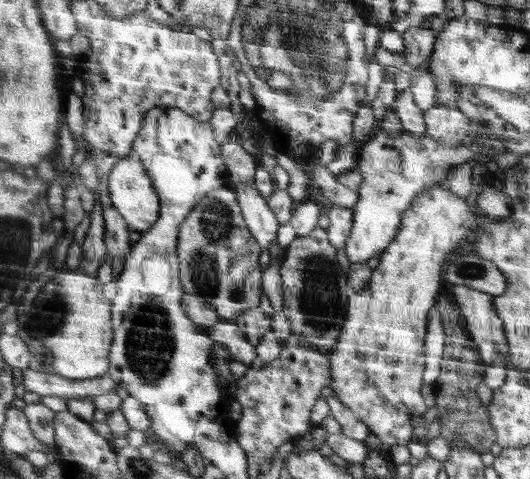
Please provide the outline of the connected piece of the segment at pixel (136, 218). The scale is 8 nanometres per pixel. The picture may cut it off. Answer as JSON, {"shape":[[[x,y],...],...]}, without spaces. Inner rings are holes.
{"shape":[[[133,149],[115,165],[105,183],[111,194],[110,202],[122,215],[131,231],[144,233],[154,227],[160,215],[160,201],[139,155]]]}

